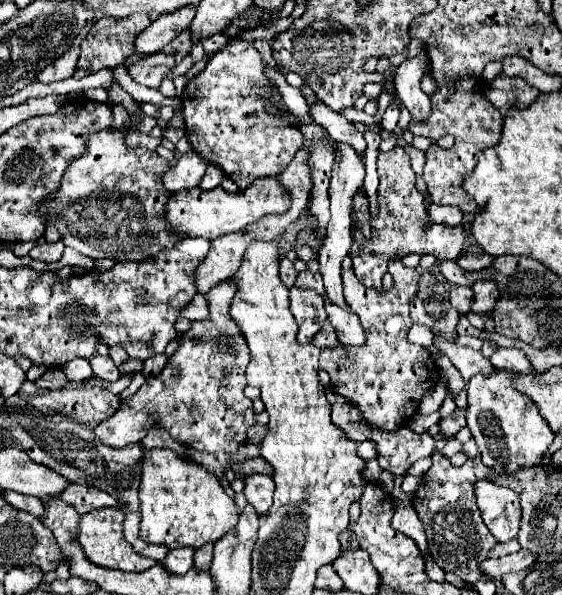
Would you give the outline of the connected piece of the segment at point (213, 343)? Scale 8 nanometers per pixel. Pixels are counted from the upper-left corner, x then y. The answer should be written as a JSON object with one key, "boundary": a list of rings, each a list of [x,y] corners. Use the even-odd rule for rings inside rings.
{"boundary":[[[228,278],[206,294],[210,306],[210,318],[192,322],[190,330],[178,336],[180,346],[170,356],[166,368],[156,378],[146,380],[132,398],[122,400],[122,408],[94,428],[96,436],[104,444],[114,448],[124,448],[128,444],[140,442],[148,434],[148,430],[158,424],[160,428],[168,430],[174,440],[192,446],[194,450],[236,452],[240,448],[240,444],[246,440],[246,430],[254,424],[254,408],[252,408],[252,400],[244,396],[244,388],[246,388],[244,372],[250,362],[250,350],[246,346],[246,340],[242,338],[242,330],[238,330],[238,324],[234,324],[232,318],[228,316],[230,302],[234,300],[236,290],[238,290],[236,284]]]}

